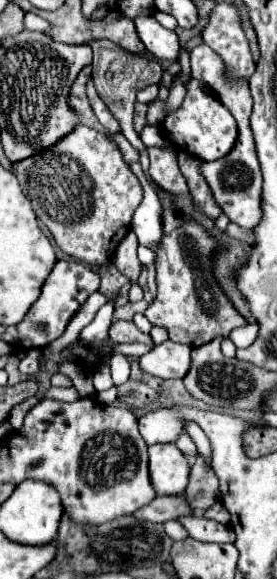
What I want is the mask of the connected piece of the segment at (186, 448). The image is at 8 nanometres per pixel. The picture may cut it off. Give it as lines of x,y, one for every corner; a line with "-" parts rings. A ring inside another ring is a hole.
183,434
179,440
177,440
177,448
189,458
189,462
193,462
193,458
197,456
197,448
195,448
195,442
189,438
189,434

